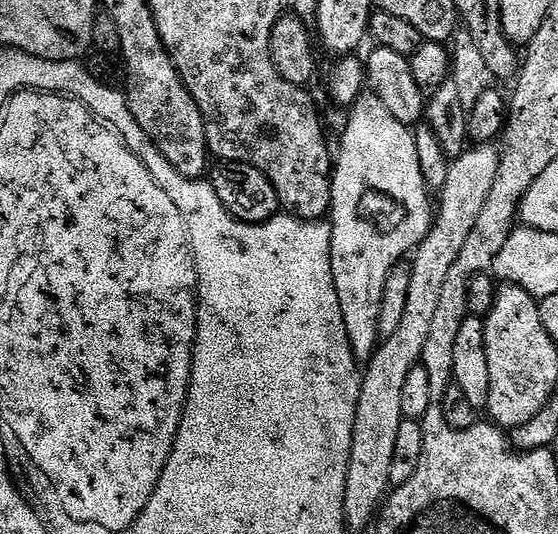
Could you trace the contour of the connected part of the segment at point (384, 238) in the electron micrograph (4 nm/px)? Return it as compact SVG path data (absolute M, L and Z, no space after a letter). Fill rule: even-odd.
M376 93L362 94L352 104L349 124L341 135L341 152L335 155L335 170L331 175L331 238L329 256L331 269L335 277L335 293L339 293L339 309L343 309L345 331L353 346L353 353L358 360L365 361L377 349L379 336L382 334L381 302L387 285L387 277L397 263L406 258L405 250L409 247L409 238L414 235L420 241L429 234L431 226L431 207L425 196L425 175L421 172L421 155L417 152L417 139L410 128L395 118L385 108L385 103ZM400 206L408 206L408 224L399 225Z

